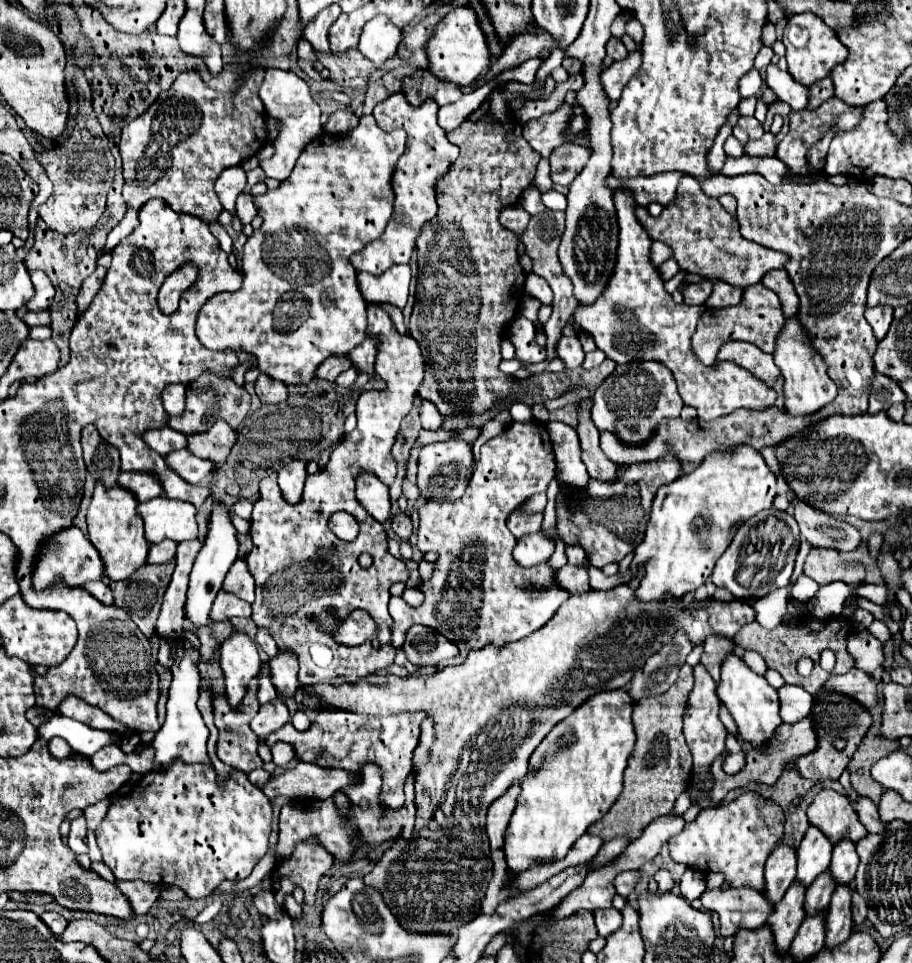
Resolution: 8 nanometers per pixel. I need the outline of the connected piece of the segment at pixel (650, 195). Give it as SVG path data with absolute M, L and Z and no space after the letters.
M662 172L654 176L638 176L638 178L632 178L630 182L616 182L616 178L610 176L610 186L612 190L616 190L616 186L630 186L640 206L648 206L650 202L668 206L670 202L674 202L676 188L682 178L684 178L682 172Z

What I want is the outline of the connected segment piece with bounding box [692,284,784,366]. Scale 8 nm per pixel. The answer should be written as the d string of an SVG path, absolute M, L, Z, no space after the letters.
M762 284L748 286L744 290L744 298L738 306L728 306L728 308L708 308L706 314L700 318L696 332L692 336L692 350L700 362L706 366L712 366L716 362L716 356L722 348L722 344L730 340L744 340L750 344L756 344L762 352L774 352L774 340L778 330L782 328L784 322L784 312L778 294L772 290L764 288Z

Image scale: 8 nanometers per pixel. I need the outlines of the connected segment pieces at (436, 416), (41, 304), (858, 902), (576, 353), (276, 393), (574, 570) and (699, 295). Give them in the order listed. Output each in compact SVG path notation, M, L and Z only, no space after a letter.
M424 400L424 404L422 404L420 420L422 420L422 426L426 430L434 430L434 426L442 426L442 416L440 416L438 408L428 400Z
M32 272L30 276L32 276L32 284L34 284L34 288L36 288L36 294L34 294L34 298L26 304L26 308L28 308L28 310L34 310L34 312L38 312L38 310L48 310L50 304L52 304L52 300L54 300L54 294L56 294L54 284L50 282L50 278L48 278L44 272Z
M854 894L854 896L852 896L852 918L854 918L854 922L856 922L856 924L860 924L860 922L864 922L864 920L866 920L866 916L868 916L866 900L864 900L862 896Z
M570 336L570 338L560 338L558 342L558 358L564 360L564 364L568 368L580 368L584 362L584 350L582 344L578 340L578 336Z
M260 374L256 380L256 394L260 396L260 400L264 404L278 404L278 402L286 400L288 388L284 382L276 382L268 374Z
M566 564L558 570L556 574L556 582L558 586L564 590L568 590L570 594L580 594L580 592L588 592L590 590L590 584L588 584L588 572L584 566L572 566L572 564Z
M700 282L700 284L690 284L684 290L684 302L686 304L704 304L708 300L708 296L712 294L712 282Z

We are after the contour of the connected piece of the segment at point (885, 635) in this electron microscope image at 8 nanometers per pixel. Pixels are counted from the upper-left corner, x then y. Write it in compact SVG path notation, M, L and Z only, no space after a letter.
M874 620L874 622L868 626L868 632L870 632L872 636L876 636L880 642L890 640L890 630L886 628L886 624L884 624L882 620Z

